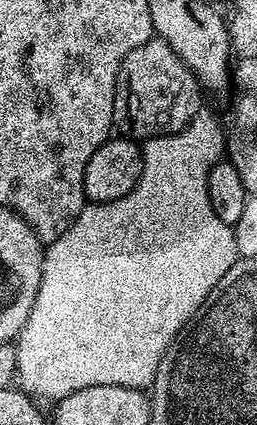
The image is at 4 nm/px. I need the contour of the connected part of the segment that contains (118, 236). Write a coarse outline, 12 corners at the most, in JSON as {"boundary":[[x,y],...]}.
{"boundary":[[209,109],[45,248],[17,378],[153,388],[240,258]]}

